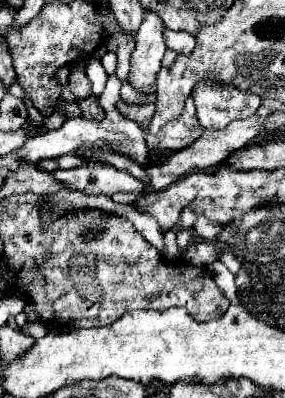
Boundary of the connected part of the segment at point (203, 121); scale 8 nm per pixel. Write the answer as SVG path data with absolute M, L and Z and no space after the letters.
M211 78L197 82L193 90L199 124L207 130L223 130L229 122L251 116L261 98L257 94L239 90L231 84L221 84Z

